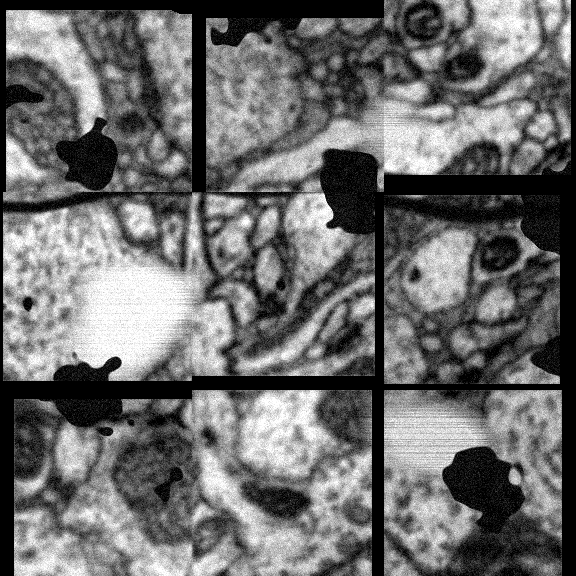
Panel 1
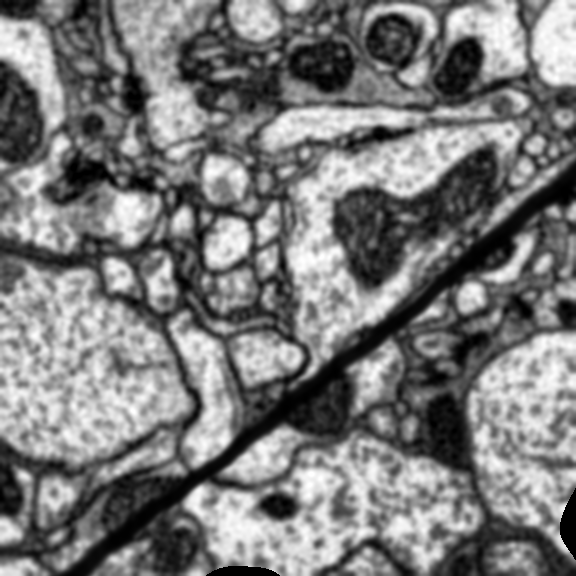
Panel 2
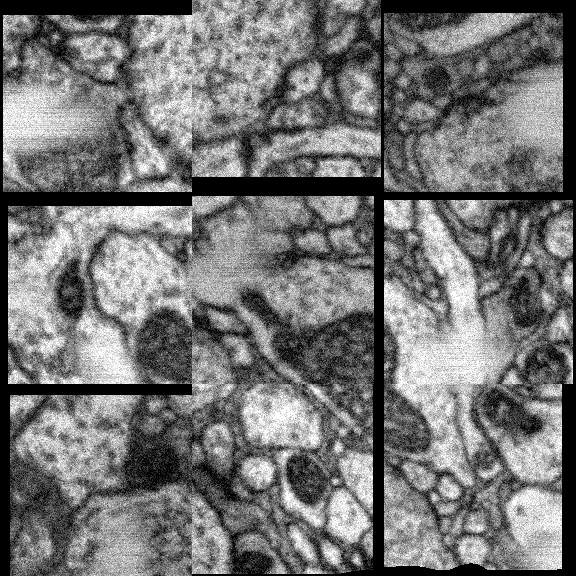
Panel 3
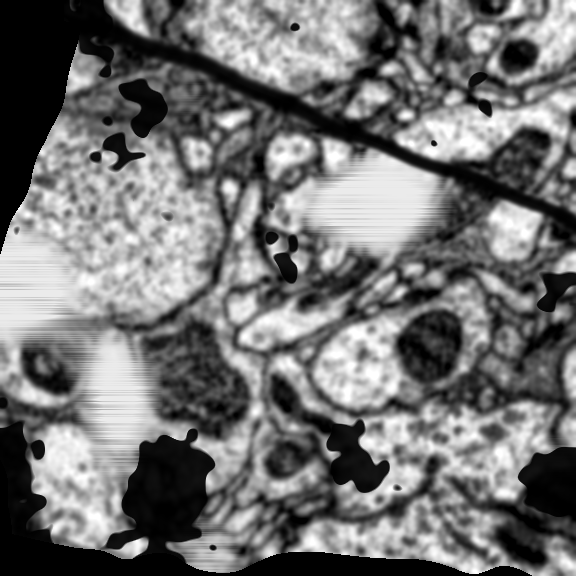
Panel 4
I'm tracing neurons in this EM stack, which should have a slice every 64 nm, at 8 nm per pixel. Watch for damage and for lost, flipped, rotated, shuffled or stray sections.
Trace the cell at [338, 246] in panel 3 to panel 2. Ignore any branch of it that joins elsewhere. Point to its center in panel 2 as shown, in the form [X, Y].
[267, 228]

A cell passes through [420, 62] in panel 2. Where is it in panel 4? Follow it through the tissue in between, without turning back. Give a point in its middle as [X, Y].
[480, 38]

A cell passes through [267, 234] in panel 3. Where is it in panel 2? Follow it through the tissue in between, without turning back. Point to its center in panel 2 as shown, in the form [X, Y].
[269, 301]

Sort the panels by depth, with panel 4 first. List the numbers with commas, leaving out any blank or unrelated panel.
4, 1, 3, 2

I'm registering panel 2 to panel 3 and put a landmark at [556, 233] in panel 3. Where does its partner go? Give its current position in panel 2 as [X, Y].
[256, 20]

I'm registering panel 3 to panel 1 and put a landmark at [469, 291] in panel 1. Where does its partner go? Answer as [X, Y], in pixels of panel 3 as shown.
[265, 446]

